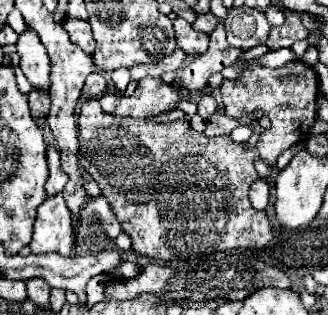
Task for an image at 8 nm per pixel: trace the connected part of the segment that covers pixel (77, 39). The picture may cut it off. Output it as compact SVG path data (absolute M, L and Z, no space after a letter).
M66 18L64 20L64 30L70 34L70 40L74 44L78 44L84 52L92 54L94 52L94 46L96 46L96 40L92 36L92 30L90 30L90 24L88 22L82 22L82 20L76 20L76 18Z

